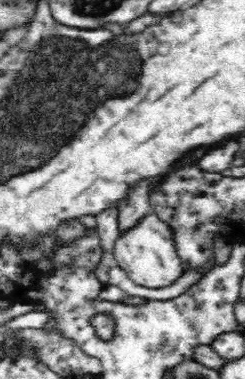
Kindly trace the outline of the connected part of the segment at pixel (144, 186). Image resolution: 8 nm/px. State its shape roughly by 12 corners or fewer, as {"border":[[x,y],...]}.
{"border":[[143,181],[119,202],[121,234],[151,214],[153,185]]}

